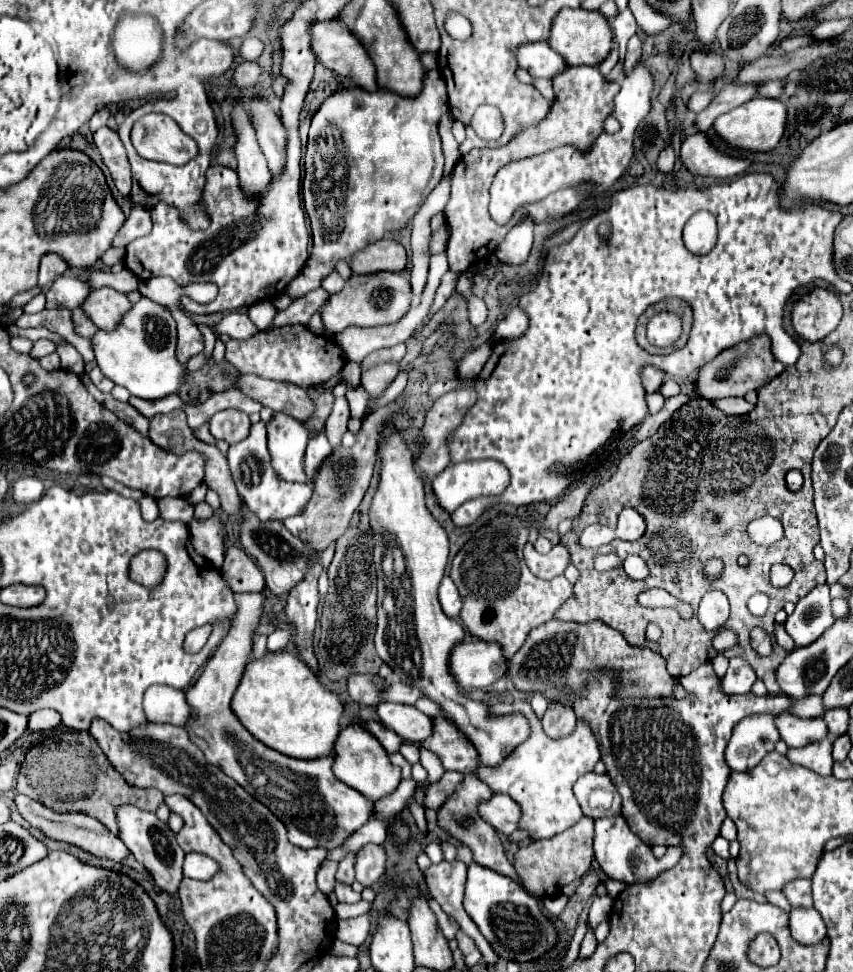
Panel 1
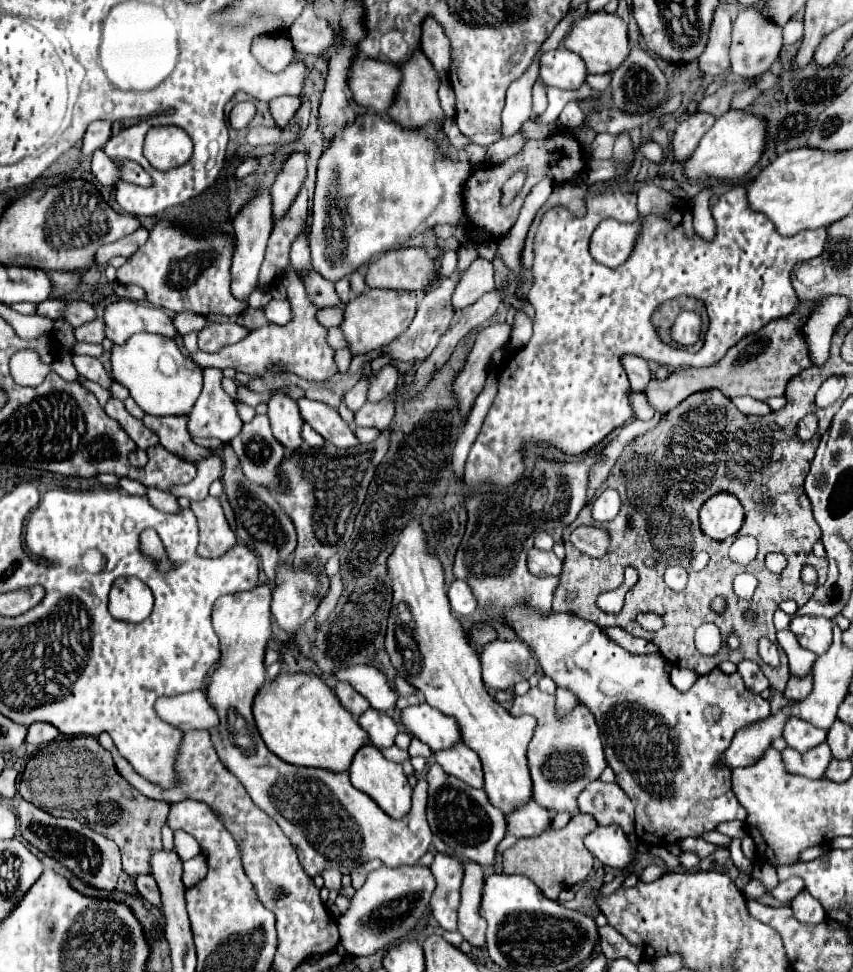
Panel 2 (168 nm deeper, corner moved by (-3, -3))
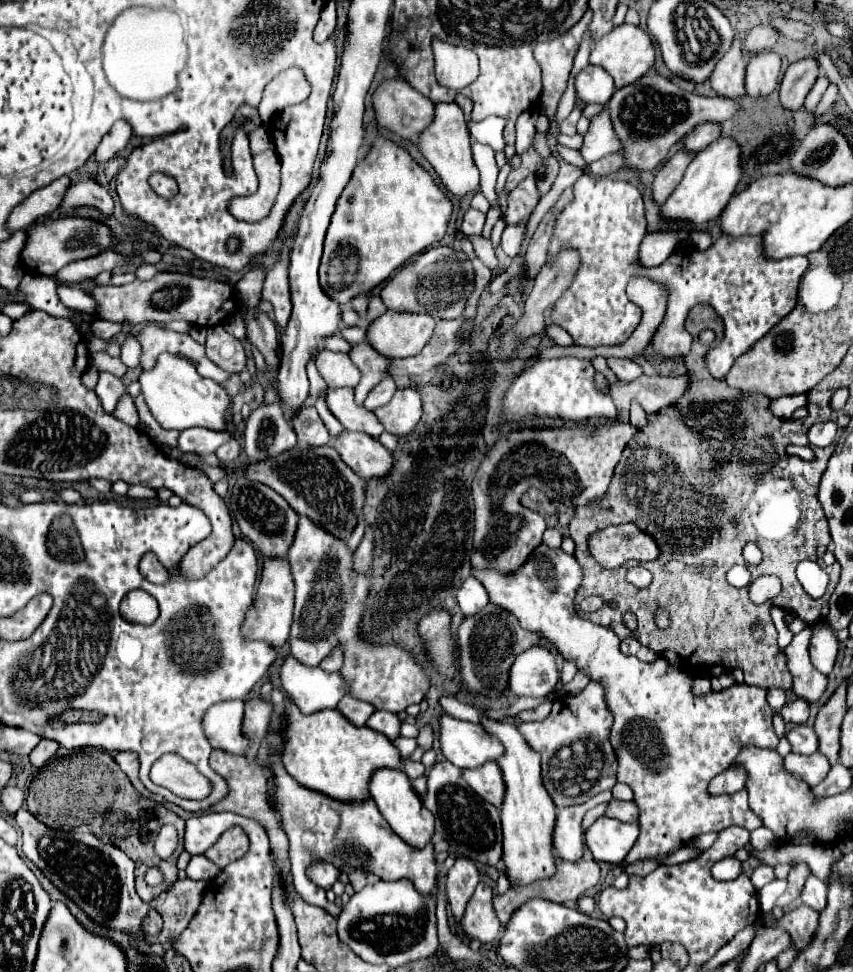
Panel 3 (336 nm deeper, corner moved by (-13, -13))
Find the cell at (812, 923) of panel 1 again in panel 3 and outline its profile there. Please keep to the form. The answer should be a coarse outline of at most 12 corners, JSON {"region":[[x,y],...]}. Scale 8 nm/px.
{"region":[[809,875],[801,901],[823,911],[827,905],[827,885]]}

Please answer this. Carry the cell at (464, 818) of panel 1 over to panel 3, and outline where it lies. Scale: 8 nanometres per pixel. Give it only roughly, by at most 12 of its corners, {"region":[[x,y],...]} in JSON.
{"region":[[435,763],[425,807],[435,833],[471,861],[501,859],[499,811],[461,769]]}

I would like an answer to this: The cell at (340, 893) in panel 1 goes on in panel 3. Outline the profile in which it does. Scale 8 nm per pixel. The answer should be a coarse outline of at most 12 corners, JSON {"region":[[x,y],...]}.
{"region":[[313,863],[307,869],[315,885],[329,889],[339,877],[331,863]]}

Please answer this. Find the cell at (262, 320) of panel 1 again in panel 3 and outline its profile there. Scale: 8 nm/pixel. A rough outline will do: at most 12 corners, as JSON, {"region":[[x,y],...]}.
{"region":[[341,335],[321,341],[321,349],[349,353],[349,345]]}

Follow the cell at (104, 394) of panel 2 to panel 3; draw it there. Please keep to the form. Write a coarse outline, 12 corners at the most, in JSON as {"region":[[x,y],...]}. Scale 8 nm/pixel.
{"region":[[129,395],[119,401],[113,417],[137,429],[139,415]]}

